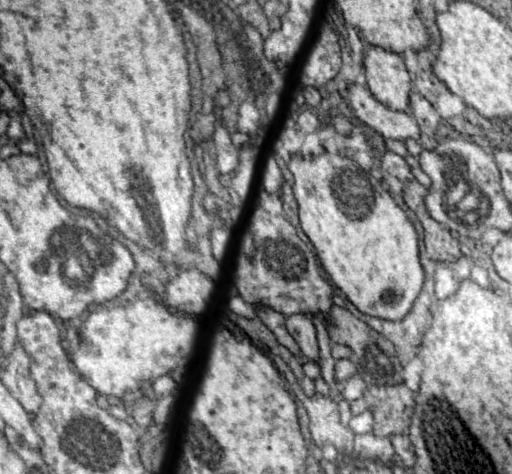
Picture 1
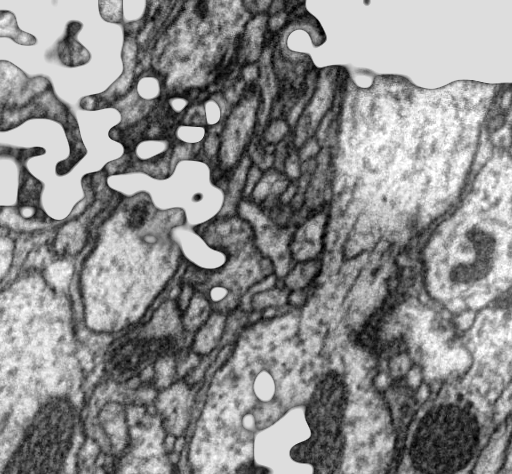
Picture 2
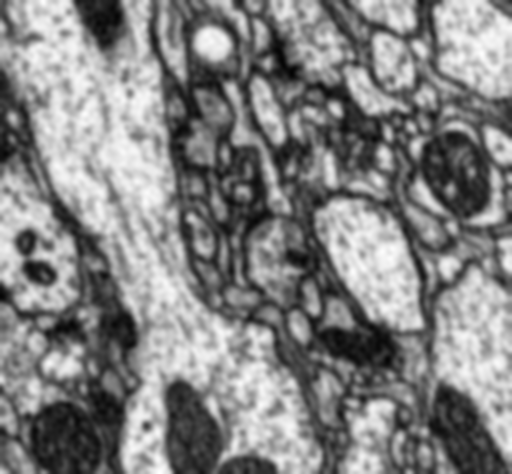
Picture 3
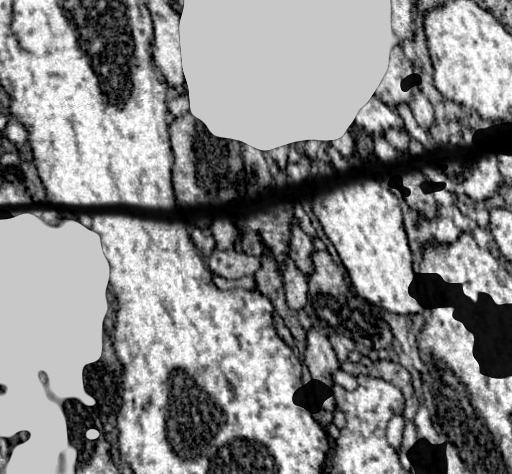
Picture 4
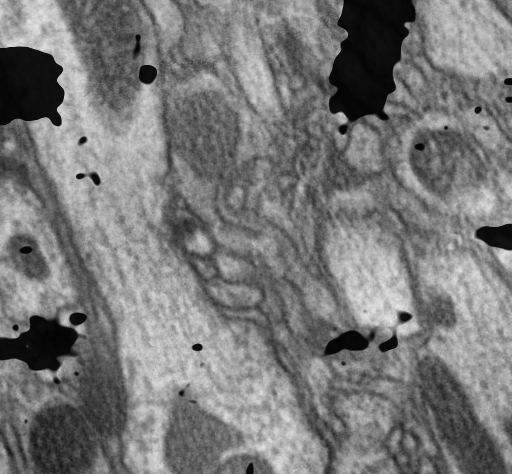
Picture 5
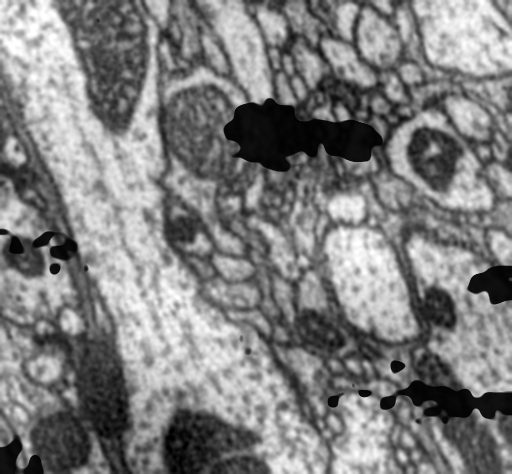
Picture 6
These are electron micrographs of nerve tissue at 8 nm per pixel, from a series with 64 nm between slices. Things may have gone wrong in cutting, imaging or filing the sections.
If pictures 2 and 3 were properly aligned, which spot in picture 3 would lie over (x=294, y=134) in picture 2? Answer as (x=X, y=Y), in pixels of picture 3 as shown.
(x=217, y=134)

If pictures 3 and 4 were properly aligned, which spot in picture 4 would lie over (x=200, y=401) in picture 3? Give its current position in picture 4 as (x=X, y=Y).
(x=198, y=379)

